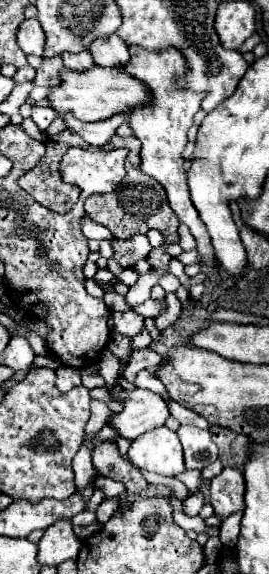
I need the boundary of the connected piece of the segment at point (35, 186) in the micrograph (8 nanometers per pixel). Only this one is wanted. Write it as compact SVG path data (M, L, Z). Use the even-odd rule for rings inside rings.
M70 129L62 131L58 137L46 141L46 155L40 163L18 179L18 185L30 193L44 207L66 213L78 200L81 189L76 185L64 183L60 177L60 159L68 147L76 145L76 133Z

